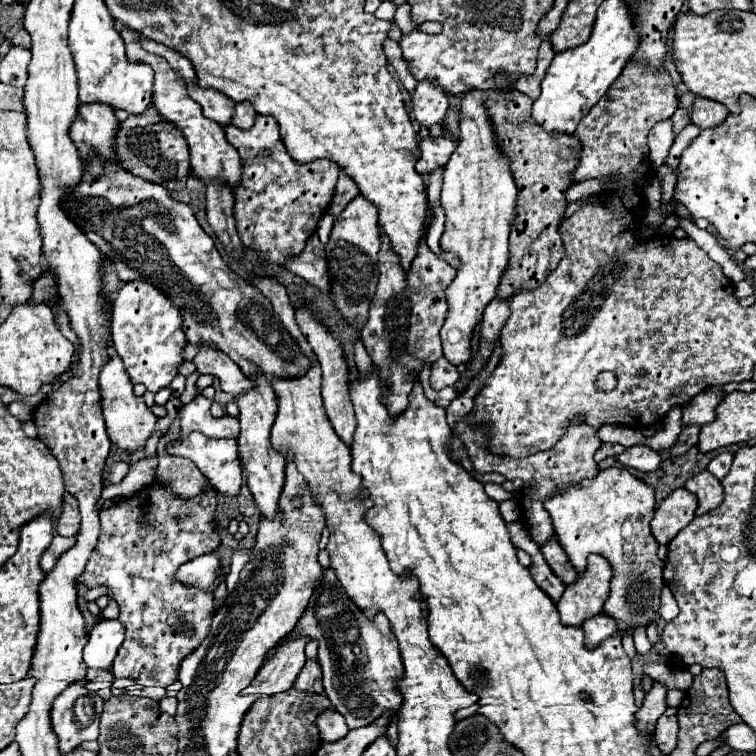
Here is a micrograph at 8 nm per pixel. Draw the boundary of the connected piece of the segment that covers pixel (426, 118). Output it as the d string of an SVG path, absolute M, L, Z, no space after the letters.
M429 79L417 81L417 87L411 93L411 105L413 115L419 125L433 125L441 123L447 109L449 109L449 97L445 95L445 89L435 85Z

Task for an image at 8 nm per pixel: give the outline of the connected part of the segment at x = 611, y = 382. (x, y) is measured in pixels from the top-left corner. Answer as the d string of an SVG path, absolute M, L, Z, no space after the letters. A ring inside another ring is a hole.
M609 371L599 373L597 379L595 379L595 385L597 385L599 391L611 391L611 389L615 387L615 383L617 383L617 381L615 381L615 375L609 373Z

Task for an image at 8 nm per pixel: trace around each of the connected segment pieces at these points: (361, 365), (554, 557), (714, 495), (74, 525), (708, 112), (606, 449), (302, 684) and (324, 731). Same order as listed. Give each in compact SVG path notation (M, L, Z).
M358 335L354 345L354 355L357 369L359 373L361 373L361 376L365 377L365 375L371 371L373 364L370 356L362 344L360 335Z
M557 539L547 541L547 543L541 547L541 553L543 553L545 561L549 563L549 567L553 569L553 573L555 573L565 585L577 581L577 571L575 571L573 565L569 563L569 559L567 559L565 551L561 549L561 545L557 543Z
M701 474L697 475L697 479L689 479L684 486L693 495L697 495L697 499L699 499L697 515L707 513L711 507L717 507L723 501L723 489L721 489L719 479L713 475L701 477Z
M65 493L65 503L63 503L63 507L65 507L65 511L63 511L61 521L59 521L59 525L57 525L55 529L57 529L57 533L63 535L63 537L73 537L73 535L77 535L77 531L79 531L79 521L81 521L81 519L79 519L77 499L75 499L73 495Z
M695 97L689 117L695 125L699 125L701 129L707 129L707 127L721 123L727 117L727 113L729 111L725 109L725 105L713 101L713 99L707 99L707 97Z
M603 443L603 445L597 449L597 453L595 453L595 461L599 463L599 461L603 461L603 459L607 459L607 457L615 457L615 455L619 455L623 449L625 449L625 447L621 447L621 445L617 445L617 443Z
M307 659L307 665L301 669L297 681L293 683L293 689L297 691L307 691L307 693L323 693L323 683L321 683L321 667L317 665L315 659Z
M325 709L317 715L317 727L319 727L319 733L321 733L321 739L323 741L337 741L341 737L345 737L349 733L349 727L343 719L341 713L333 711L333 709Z

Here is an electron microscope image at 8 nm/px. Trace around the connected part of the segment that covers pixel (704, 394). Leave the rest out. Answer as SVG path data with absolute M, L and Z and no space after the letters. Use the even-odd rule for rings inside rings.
M709 387L705 391L701 391L699 395L695 395L689 403L683 405L683 425L705 425L709 421L713 421L715 417L715 407L717 401L721 401L725 393L719 387Z

